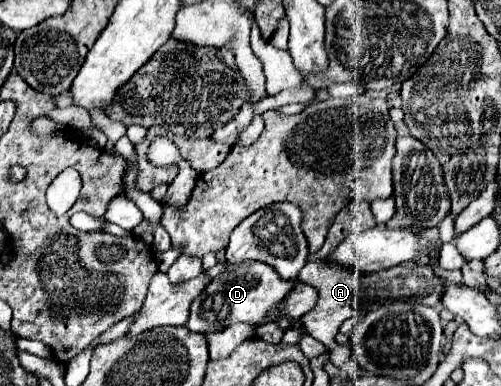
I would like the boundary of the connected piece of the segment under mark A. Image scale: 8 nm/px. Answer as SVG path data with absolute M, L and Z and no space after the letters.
M315 260L315 262L307 262L303 266L299 280L319 288L317 306L311 312L307 312L305 316L301 316L301 322L315 340L319 340L327 346L330 352L330 361L338 368L350 360L355 360L350 346L335 344L335 336L347 318L365 316L371 310L377 310L381 306L395 304L395 302L435 306L435 304L439 304L437 300L441 296L439 278L427 266L423 266L423 268L421 266L415 266L415 268L395 266L395 268L385 268L383 272L355 276L355 272L351 268L343 268L341 264L335 264L331 260Z

